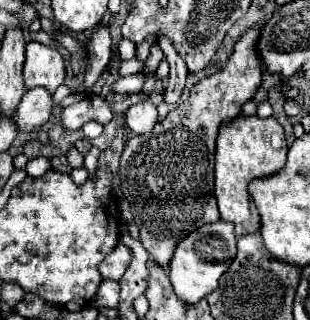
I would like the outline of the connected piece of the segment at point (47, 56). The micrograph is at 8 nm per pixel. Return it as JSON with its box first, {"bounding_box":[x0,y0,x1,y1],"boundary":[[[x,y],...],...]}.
{"bounding_box":[23,42,65,92],"boundary":[[[27,42],[27,60],[23,68],[27,90],[35,86],[43,86],[51,92],[57,90],[65,82],[65,58],[59,50],[45,46],[41,42]]]}

